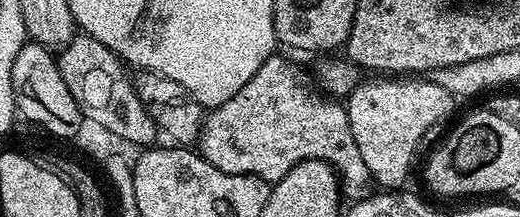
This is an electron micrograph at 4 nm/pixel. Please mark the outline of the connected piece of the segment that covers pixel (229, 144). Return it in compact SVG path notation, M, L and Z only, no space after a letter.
M274 53L260 66L258 73L254 73L254 77L250 77L250 81L246 81L246 85L242 85L242 89L238 89L234 97L230 97L230 101L222 101L222 105L211 108L205 114L198 140L199 154L210 161L214 169L222 169L222 173L253 175L269 185L286 177L286 173L290 173L294 165L307 159L321 159L336 168L345 200L359 201L368 198L373 194L374 180L370 169L366 169L366 161L362 161L362 153L358 153L354 133L350 133L348 108L343 102L313 87L308 84L307 73L298 64L283 59L280 53Z

